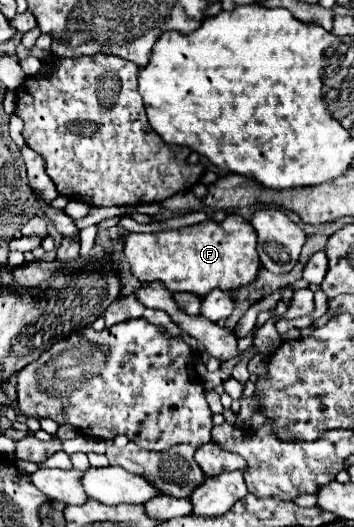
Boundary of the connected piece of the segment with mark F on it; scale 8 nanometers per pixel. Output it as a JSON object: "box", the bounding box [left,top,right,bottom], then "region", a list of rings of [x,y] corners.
{"box":[124,215,260,297],"region":[[[228,215],[222,223],[206,221],[178,231],[130,233],[124,237],[124,255],[140,283],[160,281],[170,293],[194,293],[198,297],[212,289],[234,291],[252,285],[260,271],[256,231],[240,215]]]}

